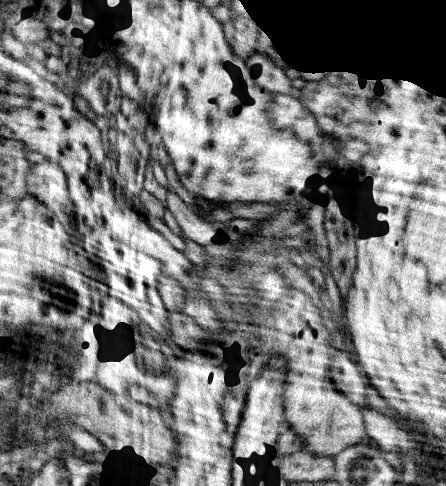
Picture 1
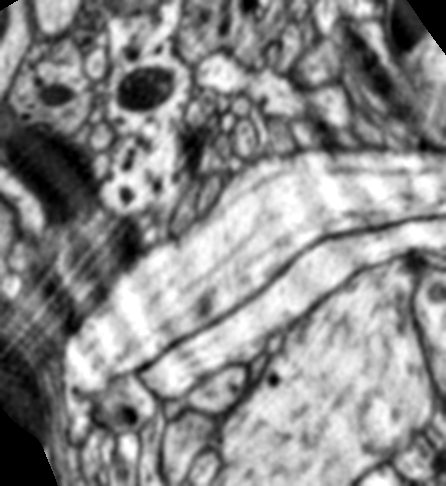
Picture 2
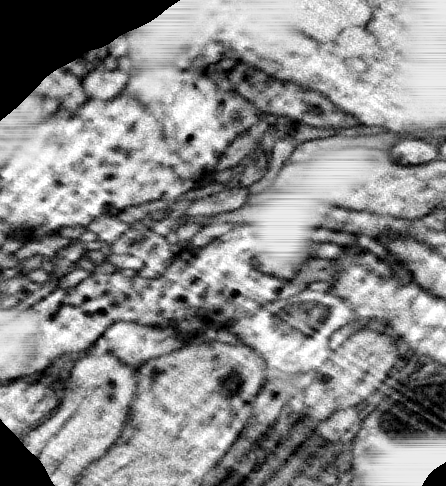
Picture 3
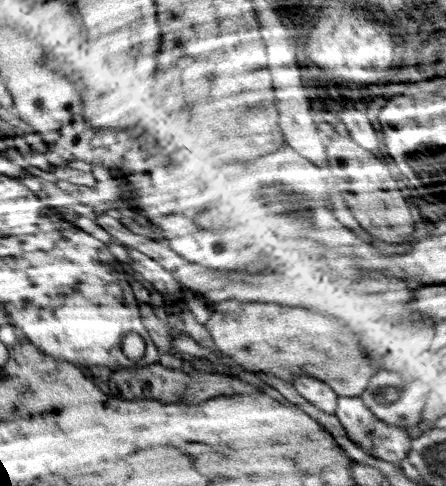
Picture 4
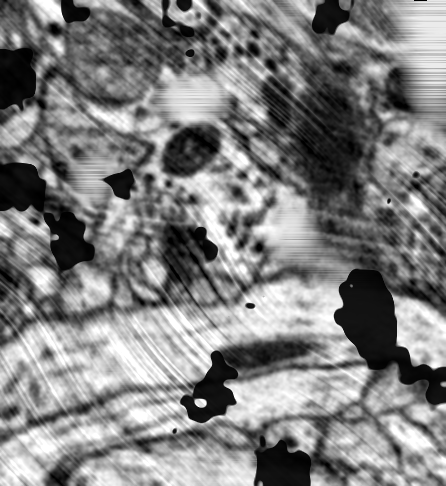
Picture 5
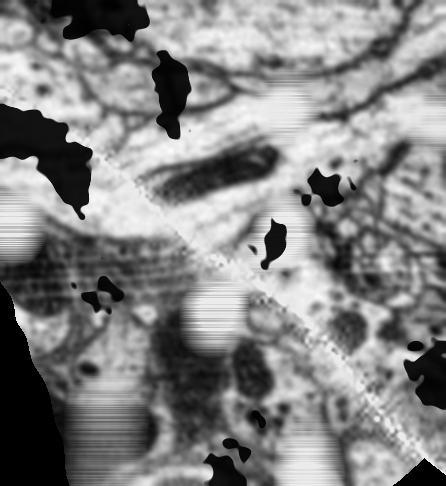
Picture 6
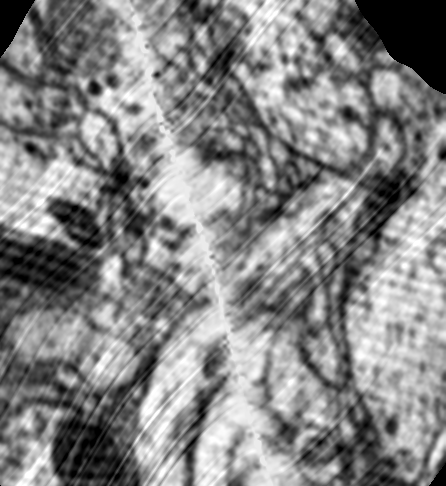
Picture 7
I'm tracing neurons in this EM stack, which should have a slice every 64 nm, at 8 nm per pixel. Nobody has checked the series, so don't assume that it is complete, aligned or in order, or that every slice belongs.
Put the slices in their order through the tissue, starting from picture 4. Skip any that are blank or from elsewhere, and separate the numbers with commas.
4, 3, 1, 7, 6, 5, 2

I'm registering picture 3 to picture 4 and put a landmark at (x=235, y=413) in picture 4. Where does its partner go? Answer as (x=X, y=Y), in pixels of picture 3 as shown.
(x=353, y=95)

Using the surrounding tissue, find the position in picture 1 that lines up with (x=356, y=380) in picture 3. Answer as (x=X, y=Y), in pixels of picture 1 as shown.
(x=128, y=435)

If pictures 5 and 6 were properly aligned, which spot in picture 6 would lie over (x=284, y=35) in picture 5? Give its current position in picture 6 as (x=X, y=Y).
(x=255, y=441)

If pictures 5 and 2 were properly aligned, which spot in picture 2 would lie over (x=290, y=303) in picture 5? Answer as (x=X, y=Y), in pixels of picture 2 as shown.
(x=139, y=288)

